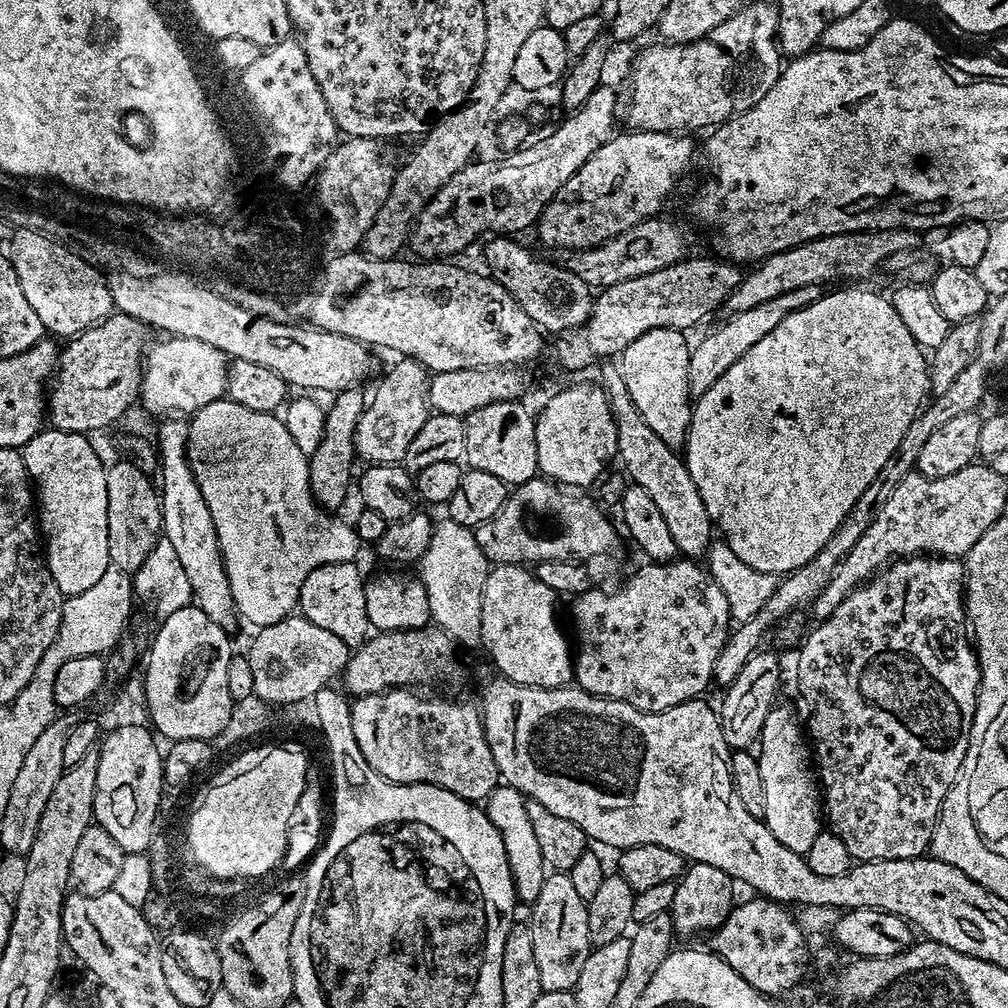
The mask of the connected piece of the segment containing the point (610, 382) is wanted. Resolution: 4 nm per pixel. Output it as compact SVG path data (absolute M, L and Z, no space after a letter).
M615 363L603 365L599 383L604 389L610 414L614 418L614 426L618 434L616 456L624 463L623 471L631 483L642 486L646 494L658 510L662 510L662 518L674 538L677 553L684 558L700 558L708 551L708 545L714 539L714 525L710 514L706 514L706 502L702 502L702 494L698 494L698 486L694 486L694 478L690 478L685 457L677 449L666 446L650 426L642 419L642 414L634 406L630 394L626 390L626 382L622 382L622 374Z

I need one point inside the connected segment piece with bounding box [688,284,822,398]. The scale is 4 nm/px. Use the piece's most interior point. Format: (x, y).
(714, 354)

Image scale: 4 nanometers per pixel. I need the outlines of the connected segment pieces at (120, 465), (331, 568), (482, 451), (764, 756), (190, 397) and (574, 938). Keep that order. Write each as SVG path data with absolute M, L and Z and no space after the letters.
M123 458L107 469L106 530L108 531L109 565L129 574L136 573L146 562L150 550L162 539L164 519L160 513L160 494L152 476L142 474L138 466Z
M349 562L347 564L323 564L318 566L306 578L306 582L302 582L302 590L300 591L300 603L298 605L299 615L305 616L310 622L322 626L325 630L330 630L337 638L342 638L342 642L346 642L349 649L355 650L368 639L370 635L370 625L368 623L368 615L366 614L366 576L360 573L359 563Z
M507 400L494 402L490 406L482 406L482 410L474 410L463 417L466 430L466 450L463 459L468 468L486 470L486 474L494 474L494 478L502 478L502 482L515 486L534 479L538 474L536 466L536 416L528 413L524 402Z
M780 702L766 714L758 741L758 759L764 791L764 824L782 846L806 854L822 830L822 792L818 787L814 753L797 709L795 712Z
M172 336L164 339L166 340L161 344L153 343L144 357L144 376L140 380L139 407L142 406L146 411L153 412L156 418L172 413L194 414L202 406L221 399L227 393L230 360L222 350L210 346L210 342L198 342L198 338Z
M564 870L545 875L538 890L538 898L531 908L534 962L538 962L541 989L546 992L567 992L575 989L578 974L582 974L582 966L590 951L590 922L587 903L578 898L578 890L574 890L571 875Z

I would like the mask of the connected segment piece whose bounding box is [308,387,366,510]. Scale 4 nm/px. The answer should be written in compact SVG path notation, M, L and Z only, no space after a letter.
M355 387L347 388L344 392L335 393L336 400L327 405L324 414L324 433L322 442L318 442L318 450L308 461L308 477L312 483L312 495L316 503L328 510L336 507L348 496L348 483L353 483L352 463L357 463L356 447L354 446L354 430L358 426L358 418L362 418L366 407L366 396Z

